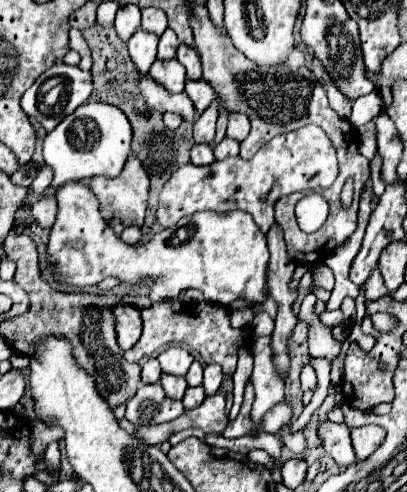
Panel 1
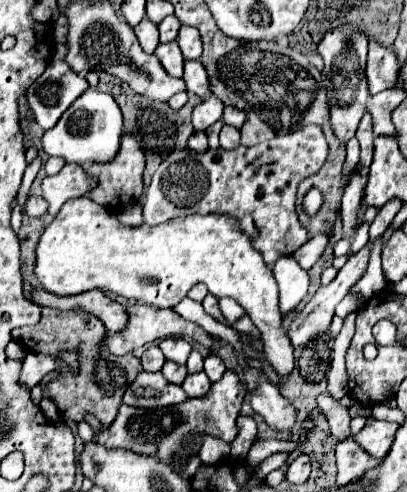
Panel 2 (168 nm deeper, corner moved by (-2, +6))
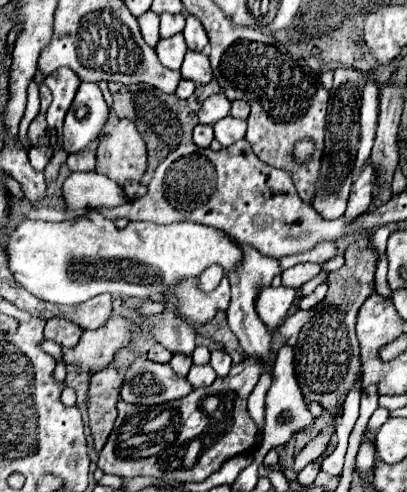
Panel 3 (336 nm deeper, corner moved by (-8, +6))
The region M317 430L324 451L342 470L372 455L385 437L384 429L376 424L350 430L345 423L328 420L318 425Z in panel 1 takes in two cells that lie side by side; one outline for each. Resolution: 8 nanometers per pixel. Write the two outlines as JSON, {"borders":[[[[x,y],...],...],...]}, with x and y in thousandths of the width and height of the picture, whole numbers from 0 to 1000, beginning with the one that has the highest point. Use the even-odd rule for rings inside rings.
{"borders":[[[[806,854],[781,864],[779,874],[796,917],[828,939],[835,953],[872,945],[877,933],[862,902],[862,874],[848,860]]],[[[924,862],[865,870],[862,902],[877,937],[904,931],[943,896],[946,876]]]]}

